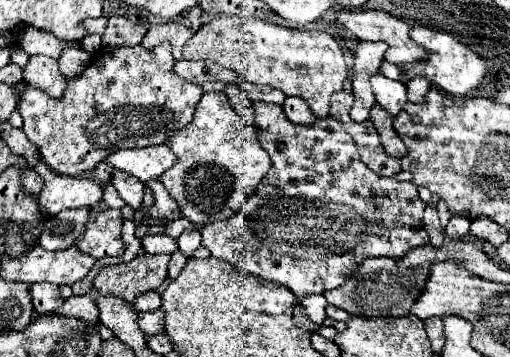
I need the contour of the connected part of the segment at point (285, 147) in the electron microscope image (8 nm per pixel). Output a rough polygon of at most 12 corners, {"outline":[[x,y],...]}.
{"outline":[[254,104],[272,166],[202,246],[300,298],[428,242],[410,172]]}

